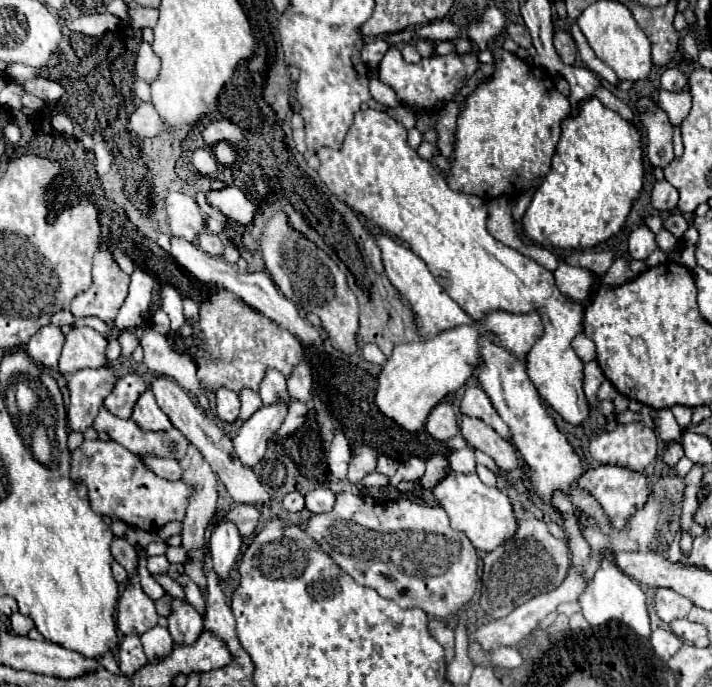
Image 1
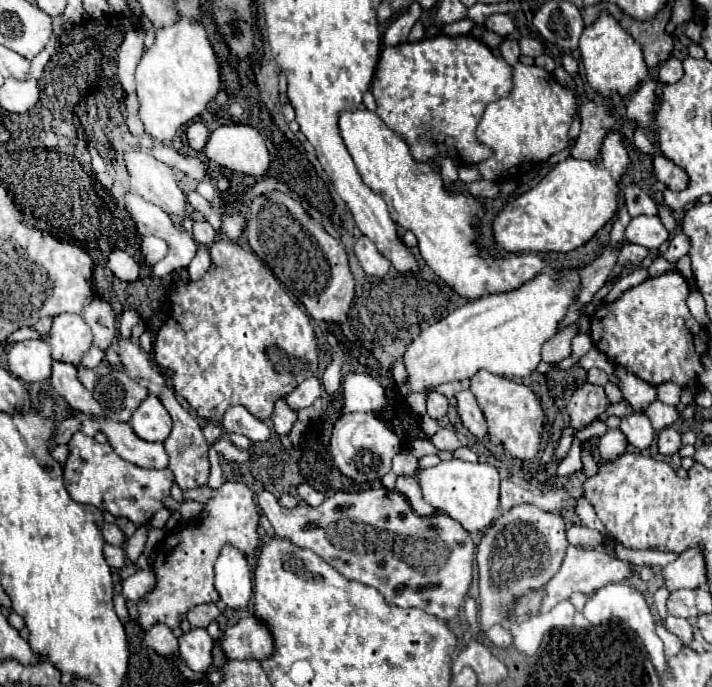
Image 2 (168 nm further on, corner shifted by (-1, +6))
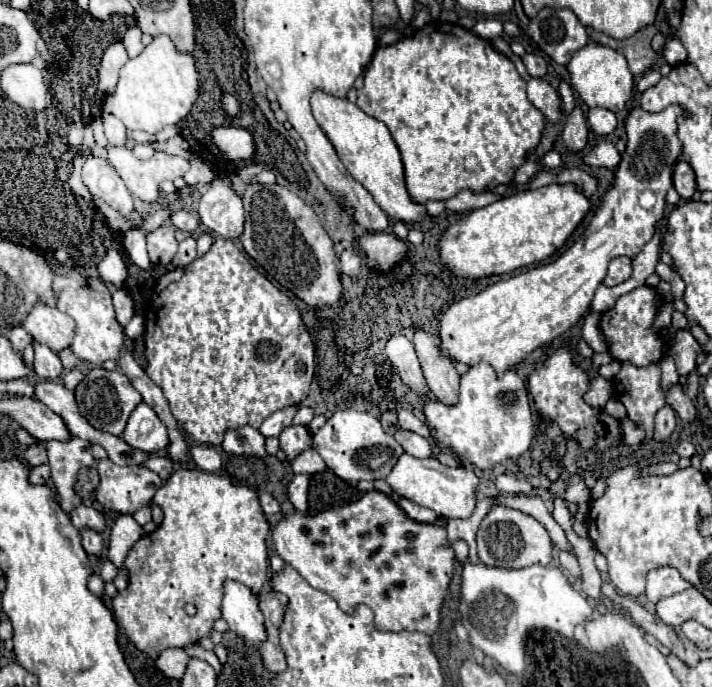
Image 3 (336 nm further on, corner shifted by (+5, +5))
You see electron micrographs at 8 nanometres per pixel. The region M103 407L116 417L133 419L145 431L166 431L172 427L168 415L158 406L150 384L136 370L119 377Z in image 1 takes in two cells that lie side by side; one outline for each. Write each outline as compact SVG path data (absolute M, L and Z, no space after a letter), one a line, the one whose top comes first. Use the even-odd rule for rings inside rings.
M135 370L135 372L119 377L118 381L116 381L116 386L104 400L103 407L116 417L129 419L136 400L149 387L150 384L144 381L142 373L138 373Z
M151 387L136 400L131 419L145 431L166 431L172 427L168 415L158 406Z

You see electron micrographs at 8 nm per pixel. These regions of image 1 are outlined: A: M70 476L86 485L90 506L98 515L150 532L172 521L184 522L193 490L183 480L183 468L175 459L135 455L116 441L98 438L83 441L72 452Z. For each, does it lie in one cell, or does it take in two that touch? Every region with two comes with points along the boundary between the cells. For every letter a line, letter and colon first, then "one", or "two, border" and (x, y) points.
A: two, border (141, 456), (141, 460), (159, 476), (170, 480), (182, 480)

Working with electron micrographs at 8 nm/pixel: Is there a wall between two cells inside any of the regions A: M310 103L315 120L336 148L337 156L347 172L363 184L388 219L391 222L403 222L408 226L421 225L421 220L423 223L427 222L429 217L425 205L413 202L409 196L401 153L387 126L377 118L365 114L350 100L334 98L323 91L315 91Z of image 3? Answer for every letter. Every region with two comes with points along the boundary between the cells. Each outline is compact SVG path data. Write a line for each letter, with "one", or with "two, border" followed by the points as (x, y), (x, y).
A: one

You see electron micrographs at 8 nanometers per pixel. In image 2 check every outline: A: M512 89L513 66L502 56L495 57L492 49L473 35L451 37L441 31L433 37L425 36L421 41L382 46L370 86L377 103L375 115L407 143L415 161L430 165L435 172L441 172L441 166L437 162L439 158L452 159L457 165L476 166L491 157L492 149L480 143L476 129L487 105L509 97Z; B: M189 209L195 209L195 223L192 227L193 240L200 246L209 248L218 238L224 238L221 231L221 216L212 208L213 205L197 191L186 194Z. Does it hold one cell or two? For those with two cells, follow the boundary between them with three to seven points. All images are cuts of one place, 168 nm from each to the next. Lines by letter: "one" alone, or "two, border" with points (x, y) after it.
A: one
B: two, border (197, 218), (202, 217), (215, 230), (218, 237)

